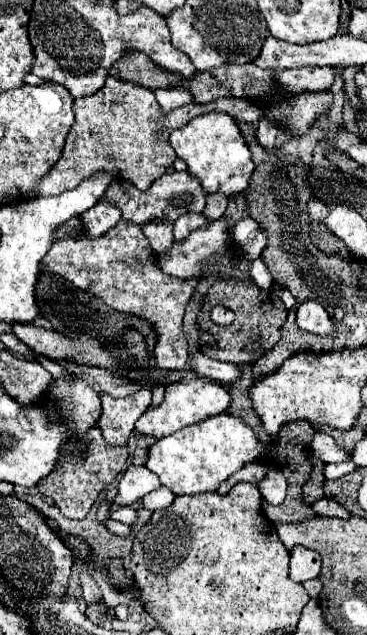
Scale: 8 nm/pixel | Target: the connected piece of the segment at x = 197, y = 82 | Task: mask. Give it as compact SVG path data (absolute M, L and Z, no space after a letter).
M254 62L252 64L224 64L220 68L196 72L190 80L184 80L182 84L186 88L190 88L190 92L194 94L194 102L198 102L198 104L206 104L206 102L212 102L212 100L222 98L222 96L246 98L246 100L262 106L264 108L264 118L270 124L286 130L292 138L302 138L314 126L314 122L318 118L322 118L330 112L330 106L334 102L334 96L332 96L330 90L286 96L284 90L280 88L280 84L274 78L274 70L258 68Z

